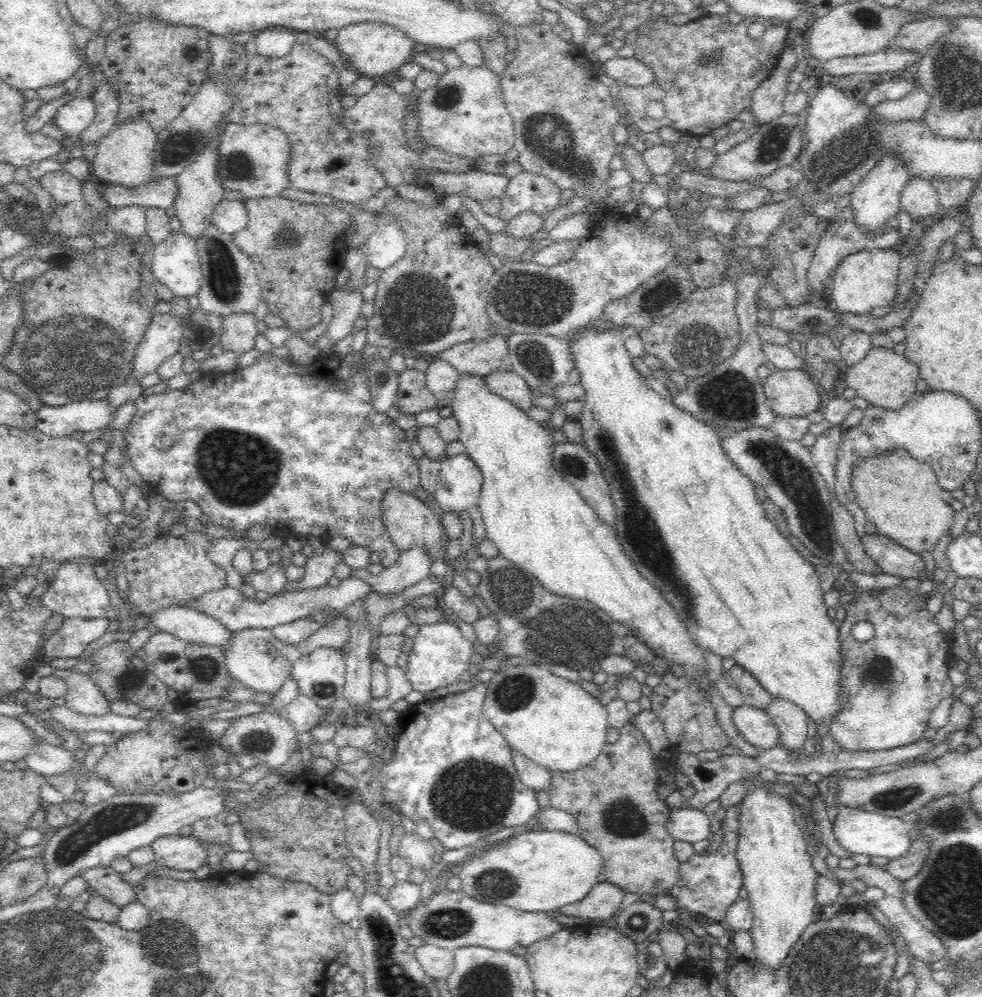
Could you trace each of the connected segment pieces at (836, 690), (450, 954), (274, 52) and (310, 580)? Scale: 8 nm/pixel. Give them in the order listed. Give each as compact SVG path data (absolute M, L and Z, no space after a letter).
M578 329L570 334L573 344L570 346L571 355L574 357L574 368L580 375L580 384L584 389L583 409L577 418L582 427L582 438L587 451L598 460L598 464L604 470L604 478L610 486L610 496L616 506L616 532L620 538L624 552L636 569L646 580L652 580L660 593L668 599L668 603L676 609L680 622L686 625L688 633L692 635L695 643L706 653L732 658L735 664L748 670L762 688L773 699L786 699L798 705L804 710L806 717L816 725L828 724L834 721L836 714L844 711L845 698L843 698L842 686L840 685L842 668L842 639L839 635L839 624L828 616L827 607L824 605L824 591L820 586L819 576L815 566L795 550L788 542L787 537L780 533L772 519L768 519L766 511L756 497L756 485L744 475L736 465L726 456L722 448L722 441L717 431L706 422L692 416L689 412L678 408L672 400L663 398L648 387L644 376L632 366L632 357L627 352L622 331L612 329Z
M424 943L415 950L416 959L434 980L446 978L454 970L454 951Z
M280 27L266 29L255 35L254 42L258 55L268 58L282 58L297 43L296 31Z
M325 548L322 554L314 554L312 557L308 557L303 566L305 570L302 578L297 581L288 581L281 592L323 587L329 578L335 576L334 568L339 562L343 562L342 551Z

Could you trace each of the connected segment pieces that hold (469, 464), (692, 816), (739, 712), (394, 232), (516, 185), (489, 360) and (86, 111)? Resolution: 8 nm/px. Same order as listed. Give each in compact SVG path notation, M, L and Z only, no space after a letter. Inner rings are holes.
M469 455L447 456L440 463L438 487L434 500L438 508L459 514L477 506L483 477Z
M695 808L675 810L666 822L666 829L675 841L681 840L692 845L706 840L711 834L710 816Z
M743 705L734 709L732 721L748 744L758 750L779 746L779 729L764 709Z
M379 224L366 241L367 265L382 272L404 258L406 246L406 235L399 224Z
M522 171L509 178L504 196L500 197L500 215L507 223L522 212L548 216L559 206L561 191L548 177Z
M496 333L486 341L468 341L444 350L436 358L449 362L460 374L487 377L504 366L508 338Z
M74 96L72 100L69 100L57 110L54 121L64 132L64 136L68 135L73 142L73 147L70 151L71 158L81 158L83 156L79 136L85 128L92 124L95 112L96 107L92 96L88 98Z

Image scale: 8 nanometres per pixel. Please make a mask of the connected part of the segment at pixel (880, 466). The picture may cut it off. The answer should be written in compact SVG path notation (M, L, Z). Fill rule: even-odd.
M896 449L885 455L860 459L855 464L851 477L852 491L864 509L868 522L875 524L878 534L919 555L921 552L931 551L942 536L951 532L955 510L950 507L945 499L946 494L939 488L932 467L924 461L912 458L908 451Z

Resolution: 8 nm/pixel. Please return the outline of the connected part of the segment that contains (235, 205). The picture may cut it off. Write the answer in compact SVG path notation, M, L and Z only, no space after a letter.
M239 197L223 199L215 208L211 222L224 234L236 235L248 223L248 212Z

